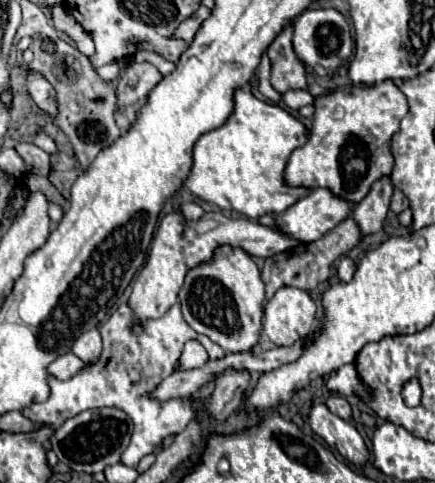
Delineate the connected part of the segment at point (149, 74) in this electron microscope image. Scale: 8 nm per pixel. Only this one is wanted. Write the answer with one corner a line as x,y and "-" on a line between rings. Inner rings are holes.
130,62
118,84
118,106
124,108
124,106
148,96
162,78
164,76
160,74
160,70
154,64

